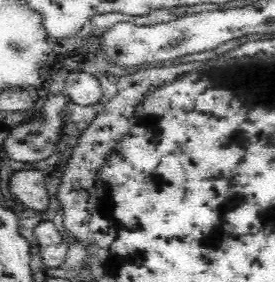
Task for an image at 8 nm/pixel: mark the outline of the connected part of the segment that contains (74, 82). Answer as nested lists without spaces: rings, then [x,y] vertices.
[[[70,73],[66,78],[64,92],[74,104],[90,106],[96,104],[103,95],[100,81],[88,73]]]

